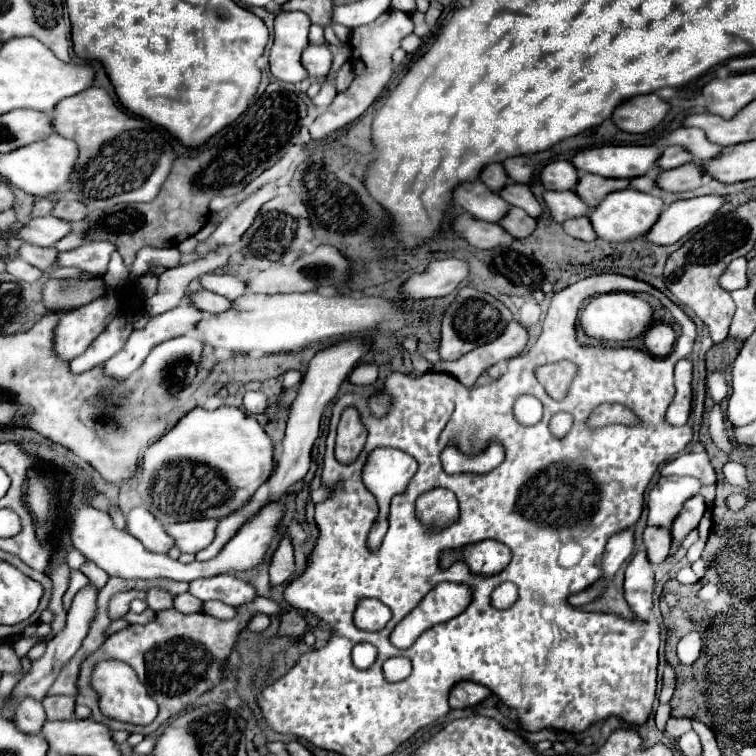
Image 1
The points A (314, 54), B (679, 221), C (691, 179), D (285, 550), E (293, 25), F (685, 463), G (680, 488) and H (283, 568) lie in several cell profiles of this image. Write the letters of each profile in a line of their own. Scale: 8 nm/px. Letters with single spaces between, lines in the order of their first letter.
A
B
C
D H
E
F
G

